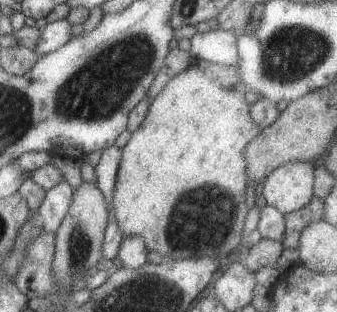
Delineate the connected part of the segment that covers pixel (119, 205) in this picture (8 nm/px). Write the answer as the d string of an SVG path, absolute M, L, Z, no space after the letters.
M201 60L193 61L155 96L145 119L122 148L113 192L113 214L123 236L141 236L147 250L159 252L165 260L219 258L241 246L250 210L246 200L245 148L262 129L251 118L252 104L245 98L247 92L237 66Z

